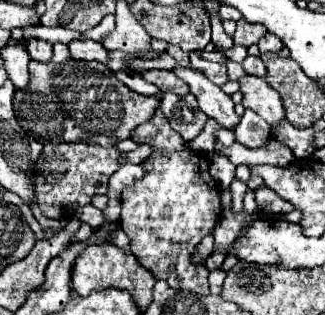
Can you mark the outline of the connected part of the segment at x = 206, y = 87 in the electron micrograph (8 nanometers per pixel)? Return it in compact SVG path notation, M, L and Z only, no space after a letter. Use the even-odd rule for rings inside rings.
M174 67L174 73L190 87L192 95L198 99L198 107L208 117L214 117L222 127L234 131L240 117L234 113L234 101L230 95L226 95L200 71L188 67Z

